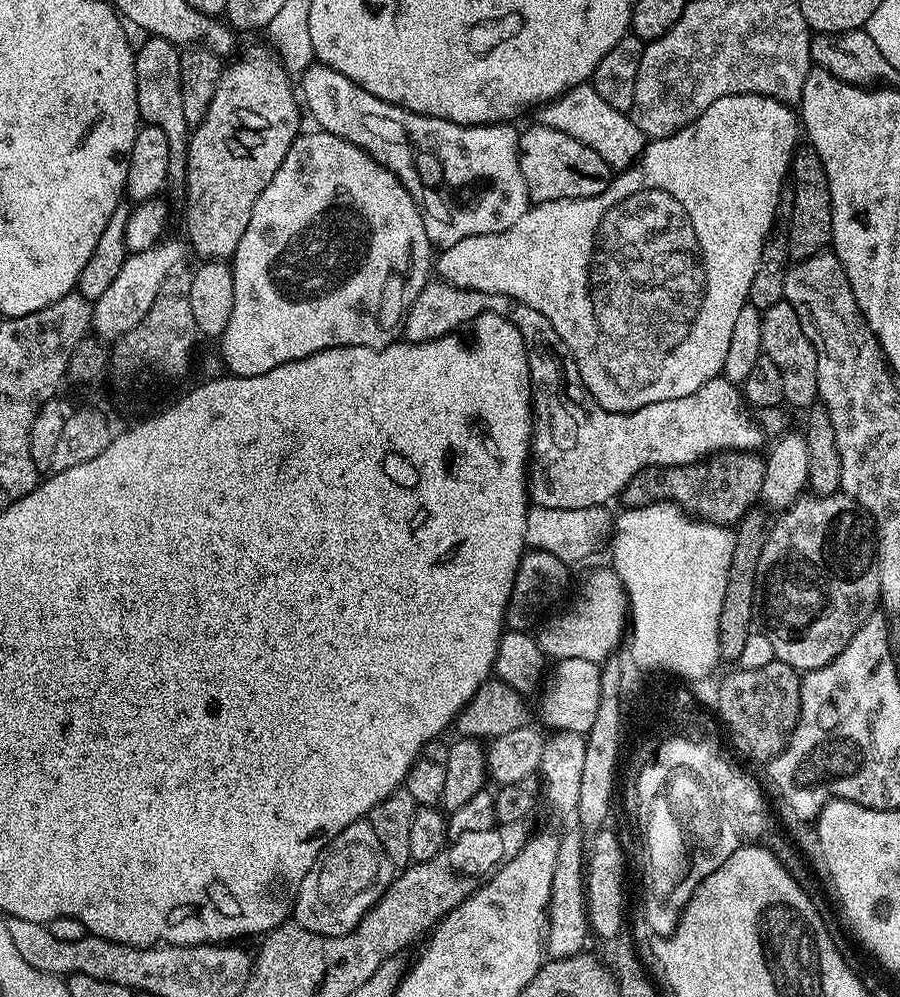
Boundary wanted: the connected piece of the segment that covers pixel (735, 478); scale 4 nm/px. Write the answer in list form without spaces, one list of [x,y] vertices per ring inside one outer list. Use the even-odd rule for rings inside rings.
[[[717,452],[693,464],[676,464],[672,468],[644,468],[625,486],[624,508],[641,508],[647,504],[671,502],[689,516],[708,524],[735,526],[754,503],[760,500],[764,456],[756,452]]]

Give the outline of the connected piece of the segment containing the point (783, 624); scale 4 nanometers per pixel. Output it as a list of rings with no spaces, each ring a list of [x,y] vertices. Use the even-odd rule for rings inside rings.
[[[843,491],[833,496],[805,495],[777,516],[780,517],[774,520],[762,546],[762,558],[758,558],[758,628],[770,638],[776,659],[803,674],[838,658],[856,631],[877,611],[880,579],[876,565],[876,530],[872,517]]]

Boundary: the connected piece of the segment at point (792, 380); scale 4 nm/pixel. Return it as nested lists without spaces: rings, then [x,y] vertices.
[[[779,300],[774,306],[763,309],[762,312],[762,346],[763,355],[778,366],[778,371],[782,374],[782,394],[784,395],[784,404],[790,406],[793,404],[796,408],[807,410],[813,404],[819,401],[818,394],[818,354],[814,354],[814,346],[810,338],[806,338],[806,330],[802,330],[802,322],[798,322],[798,314],[794,311],[794,306],[790,306],[787,300]]]

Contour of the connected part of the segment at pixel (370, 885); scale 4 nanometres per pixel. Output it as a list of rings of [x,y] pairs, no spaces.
[[[361,818],[342,834],[338,834],[324,847],[314,866],[302,878],[302,886],[296,891],[296,902],[292,905],[295,923],[306,930],[323,936],[341,936],[354,926],[382,898],[382,894],[394,879],[394,866],[374,834],[371,819]]]

